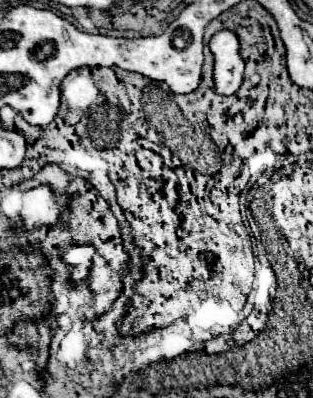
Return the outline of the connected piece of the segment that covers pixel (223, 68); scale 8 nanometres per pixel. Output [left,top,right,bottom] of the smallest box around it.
[208,30,242,94]

